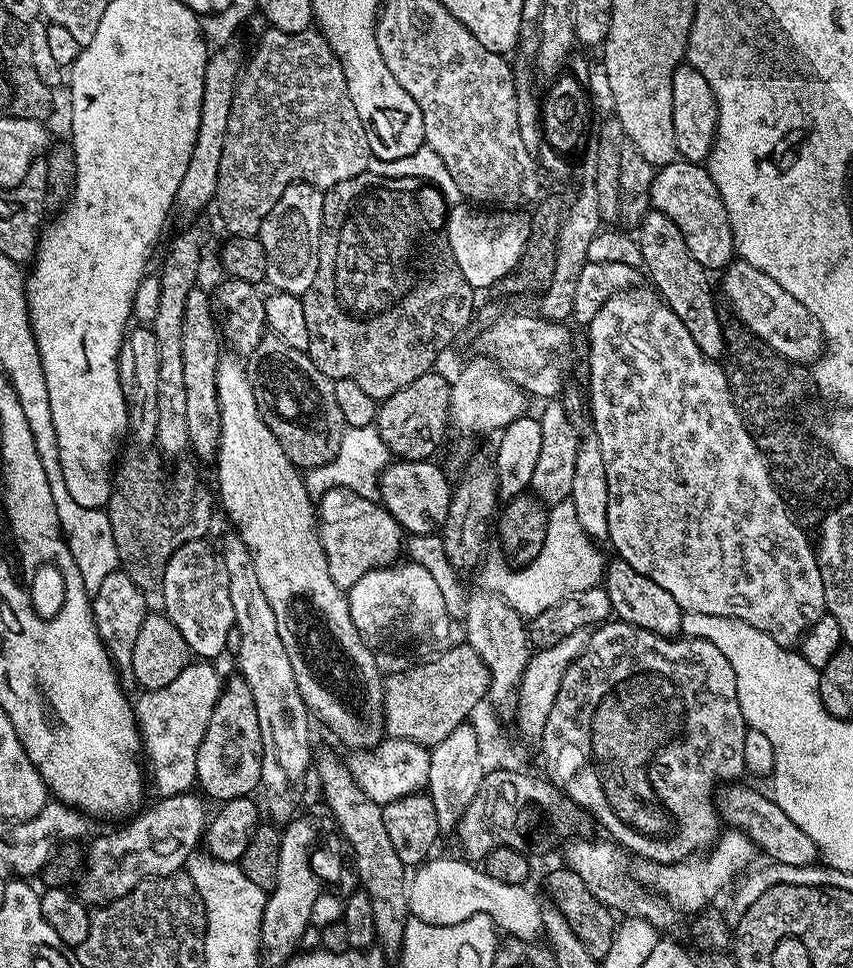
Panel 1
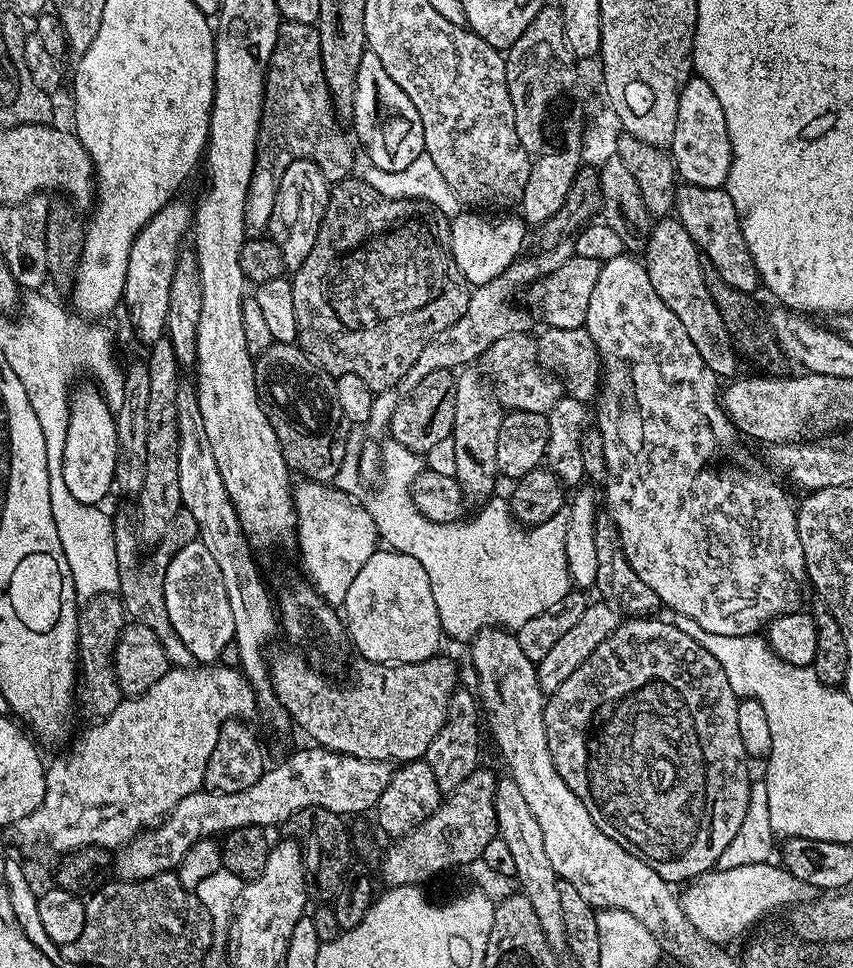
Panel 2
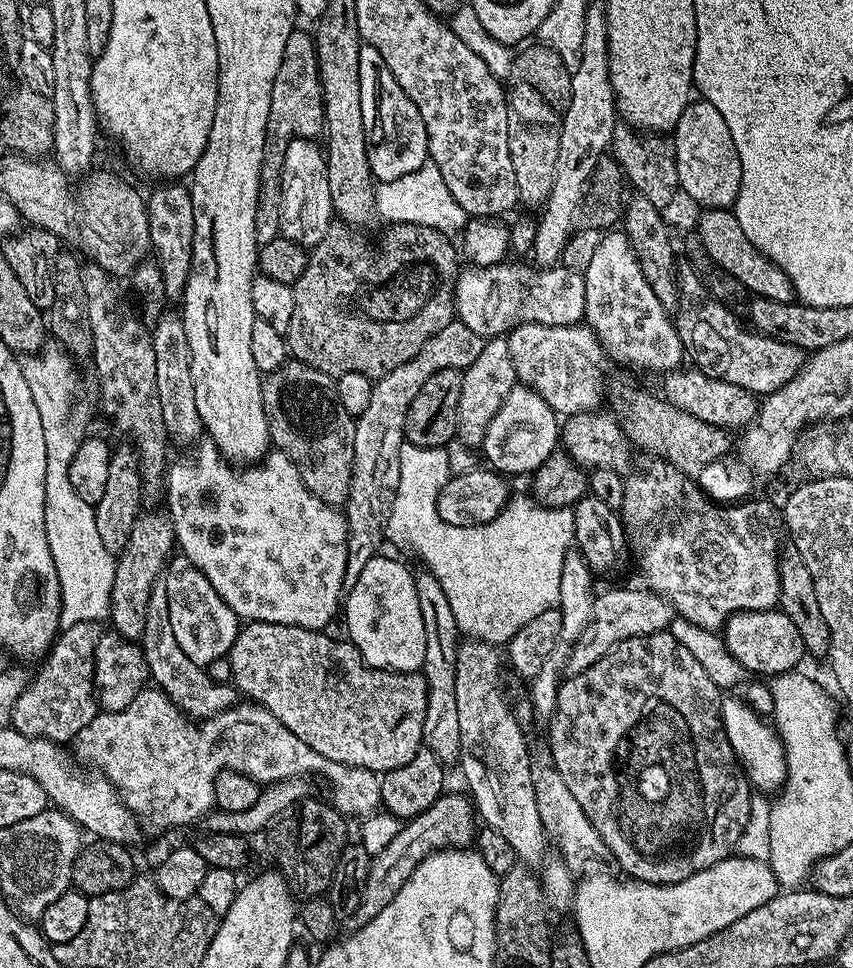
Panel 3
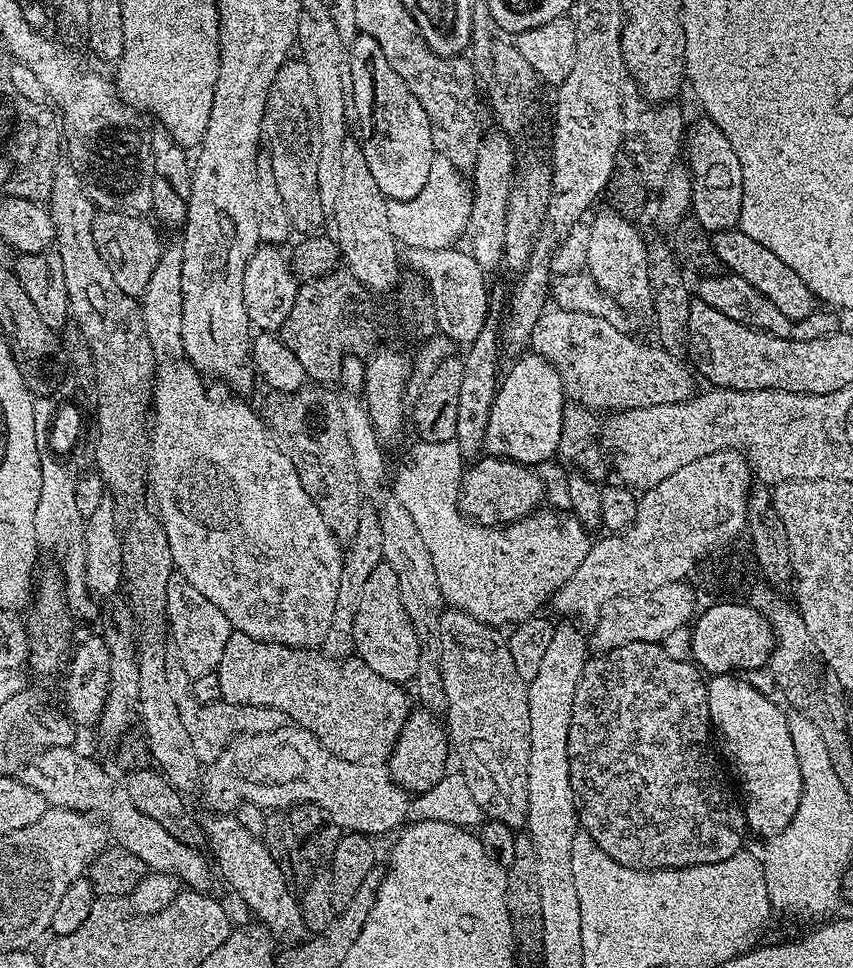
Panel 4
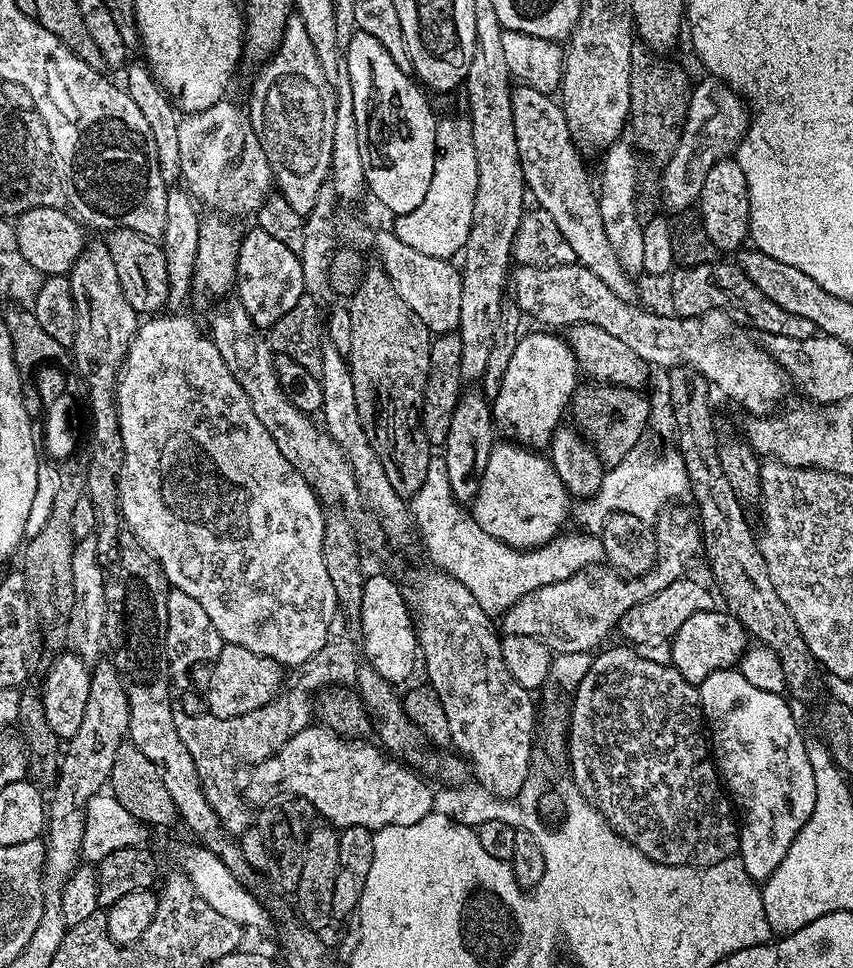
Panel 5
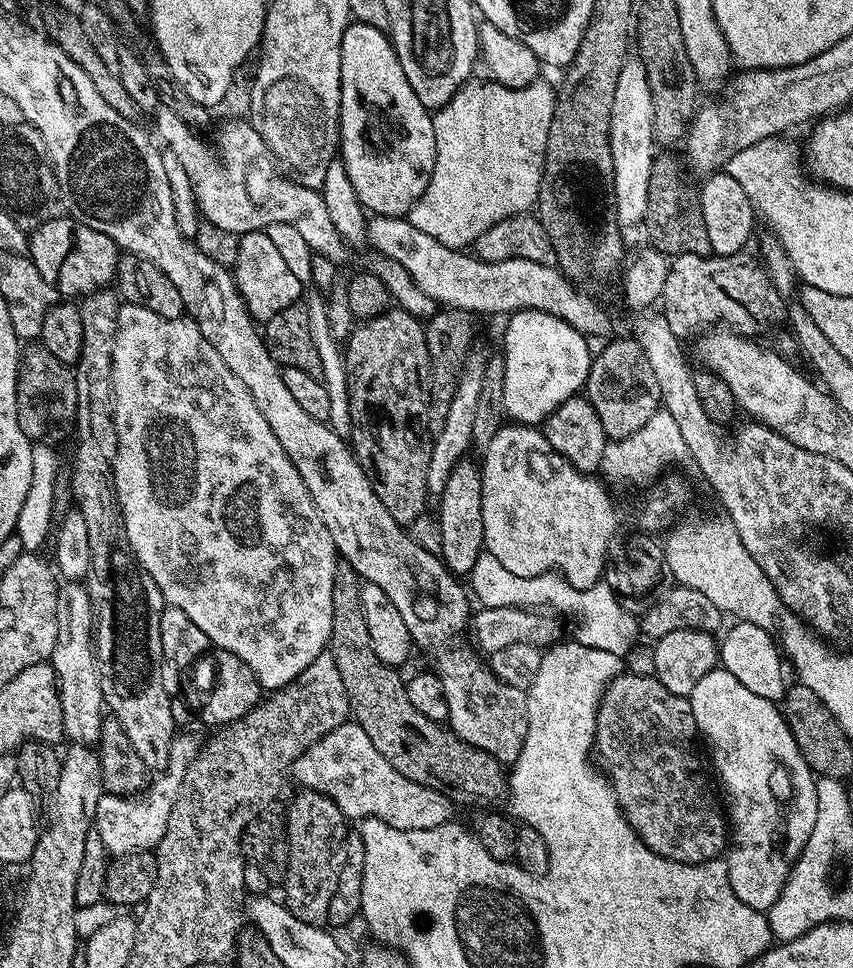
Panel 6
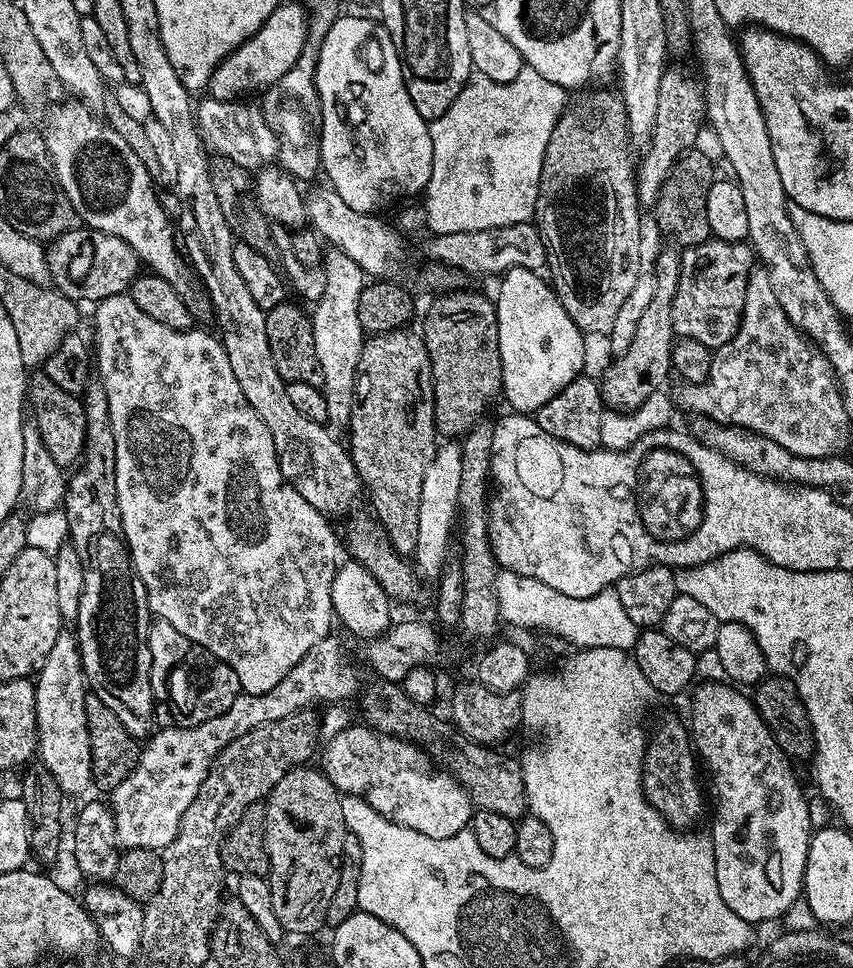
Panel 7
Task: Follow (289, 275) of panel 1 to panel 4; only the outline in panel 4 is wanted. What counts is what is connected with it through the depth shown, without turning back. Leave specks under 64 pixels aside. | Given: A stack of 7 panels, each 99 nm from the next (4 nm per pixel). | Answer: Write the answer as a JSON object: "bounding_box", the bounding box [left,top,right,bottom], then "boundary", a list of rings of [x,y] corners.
{"bounding_box":[262,58,326,234],"boundary":[[[289,58],[278,70],[270,86],[270,94],[262,122],[262,144],[270,158],[282,206],[290,216],[293,229],[300,234],[312,234],[323,220],[326,209],[319,200],[318,154],[316,153],[316,104],[312,95],[310,72],[301,58]]]}

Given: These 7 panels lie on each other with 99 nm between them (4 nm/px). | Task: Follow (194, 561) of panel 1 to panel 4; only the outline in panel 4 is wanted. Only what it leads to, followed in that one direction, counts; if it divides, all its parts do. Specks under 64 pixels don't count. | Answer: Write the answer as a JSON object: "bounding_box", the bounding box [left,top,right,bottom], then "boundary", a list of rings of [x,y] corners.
{"bounding_box":[164,571,233,678],"boundary":[[[173,571],[166,582],[166,598],[164,599],[164,614],[168,617],[167,631],[170,633],[170,640],[176,643],[175,659],[186,670],[189,678],[215,672],[217,666],[222,662],[222,650],[226,650],[226,638],[230,638],[233,626],[202,594],[195,586],[190,586],[181,572]]]}

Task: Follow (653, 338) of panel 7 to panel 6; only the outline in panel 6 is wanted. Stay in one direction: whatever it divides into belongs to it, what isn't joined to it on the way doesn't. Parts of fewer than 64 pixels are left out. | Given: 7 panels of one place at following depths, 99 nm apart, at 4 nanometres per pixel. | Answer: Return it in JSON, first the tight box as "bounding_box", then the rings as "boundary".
{"bounding_box":[586,339,662,441],"boundary":[[[609,339],[601,352],[595,353],[588,371],[586,395],[598,414],[598,422],[602,422],[602,430],[609,441],[630,438],[658,411],[662,397],[658,390],[658,378],[654,378],[654,366],[650,366],[650,358],[642,350],[640,341]]]}

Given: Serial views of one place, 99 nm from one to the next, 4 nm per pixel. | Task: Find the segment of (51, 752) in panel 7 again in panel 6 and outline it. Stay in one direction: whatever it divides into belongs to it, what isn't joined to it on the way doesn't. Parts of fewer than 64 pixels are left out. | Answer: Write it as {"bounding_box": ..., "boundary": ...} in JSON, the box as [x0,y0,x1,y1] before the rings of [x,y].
{"bounding_box":[50,582,106,744],"boundary":[[[80,582],[61,583],[56,601],[58,602],[58,638],[54,642],[50,663],[56,671],[56,686],[60,690],[64,734],[69,741],[88,744],[99,737],[100,724],[106,718],[106,705],[98,678],[94,647],[96,612],[92,608],[92,595]]]}

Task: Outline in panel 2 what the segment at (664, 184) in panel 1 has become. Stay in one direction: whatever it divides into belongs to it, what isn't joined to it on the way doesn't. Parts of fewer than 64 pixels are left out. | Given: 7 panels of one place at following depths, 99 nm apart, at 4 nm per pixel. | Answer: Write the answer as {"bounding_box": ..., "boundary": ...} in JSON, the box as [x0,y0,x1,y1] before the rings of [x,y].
{"bounding_box":[674,183,761,294],"boundary":[[[681,183],[676,190],[674,216],[686,226],[686,234],[694,238],[700,248],[701,257],[730,286],[749,294],[755,293],[755,288],[761,287],[760,275],[756,273],[754,258],[750,258],[750,246],[746,246],[746,238],[742,238],[742,226],[738,210],[734,210],[734,202],[724,188],[707,188]]]}

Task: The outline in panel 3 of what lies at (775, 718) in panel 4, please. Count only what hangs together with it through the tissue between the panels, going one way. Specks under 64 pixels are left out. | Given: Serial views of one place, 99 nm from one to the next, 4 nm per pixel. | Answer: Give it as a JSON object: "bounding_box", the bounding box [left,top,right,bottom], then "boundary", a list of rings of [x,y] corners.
{"bounding_box":[720,694,788,793],"boundary":[[[728,694],[721,699],[720,713],[726,730],[726,738],[734,750],[736,760],[744,769],[744,775],[748,777],[749,785],[757,793],[779,793],[784,786],[784,779],[788,777],[784,743],[781,742],[775,727],[763,715],[756,712],[744,698],[732,695],[736,694]]]}

